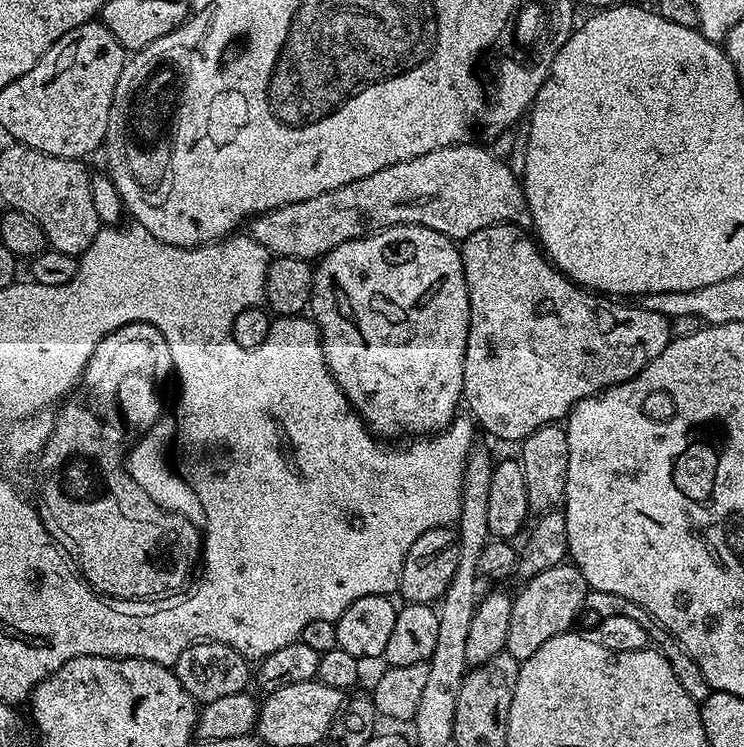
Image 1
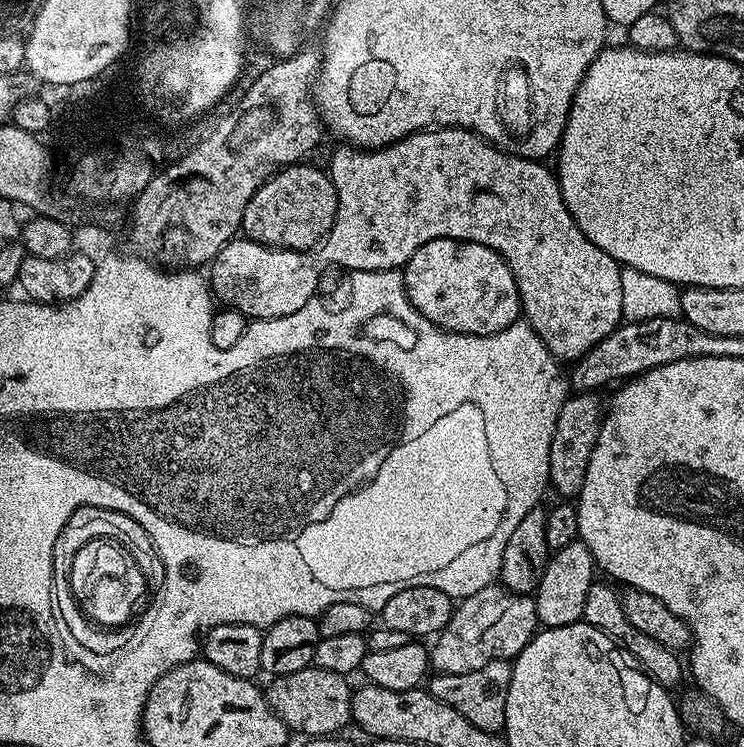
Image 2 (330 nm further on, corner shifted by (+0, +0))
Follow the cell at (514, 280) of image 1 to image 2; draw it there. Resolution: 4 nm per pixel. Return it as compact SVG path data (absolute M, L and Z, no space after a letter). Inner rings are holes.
M430 128L422 132L415 132L406 138L402 138L393 144L387 144L384 148L361 150L351 146L340 146L340 149L332 156L332 168L330 175L332 185L336 191L336 217L334 226L330 229L322 243L315 249L307 252L295 252L289 248L267 248L247 238L233 238L224 245L222 250L210 262L212 276L210 275L210 291L221 305L235 308L246 318L252 320L269 320L270 318L282 318L286 314L294 314L294 310L302 310L306 302L310 302L317 295L316 287L320 284L320 271L333 264L336 268L348 268L349 273L354 272L377 272L378 270L403 269L408 259L414 254L414 250L421 248L426 242L434 242L442 238L451 240L467 240L470 244L490 246L510 266L510 274L514 274L518 294L520 295L520 310L523 319L542 338L549 353L561 362L575 362L581 356L587 354L602 338L606 338L613 330L620 327L623 317L622 306L622 266L606 250L598 250L582 230L578 230L578 222L570 214L566 202L562 198L560 182L556 179L556 173L547 163L538 160L527 160L521 156L515 156L509 152L501 152L493 144L468 132L465 128Z

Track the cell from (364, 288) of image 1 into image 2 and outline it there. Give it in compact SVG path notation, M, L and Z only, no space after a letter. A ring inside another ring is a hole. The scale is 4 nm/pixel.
M442 238L426 242L404 265L404 289L410 302L446 332L492 336L521 319L520 295L510 266L490 246Z

